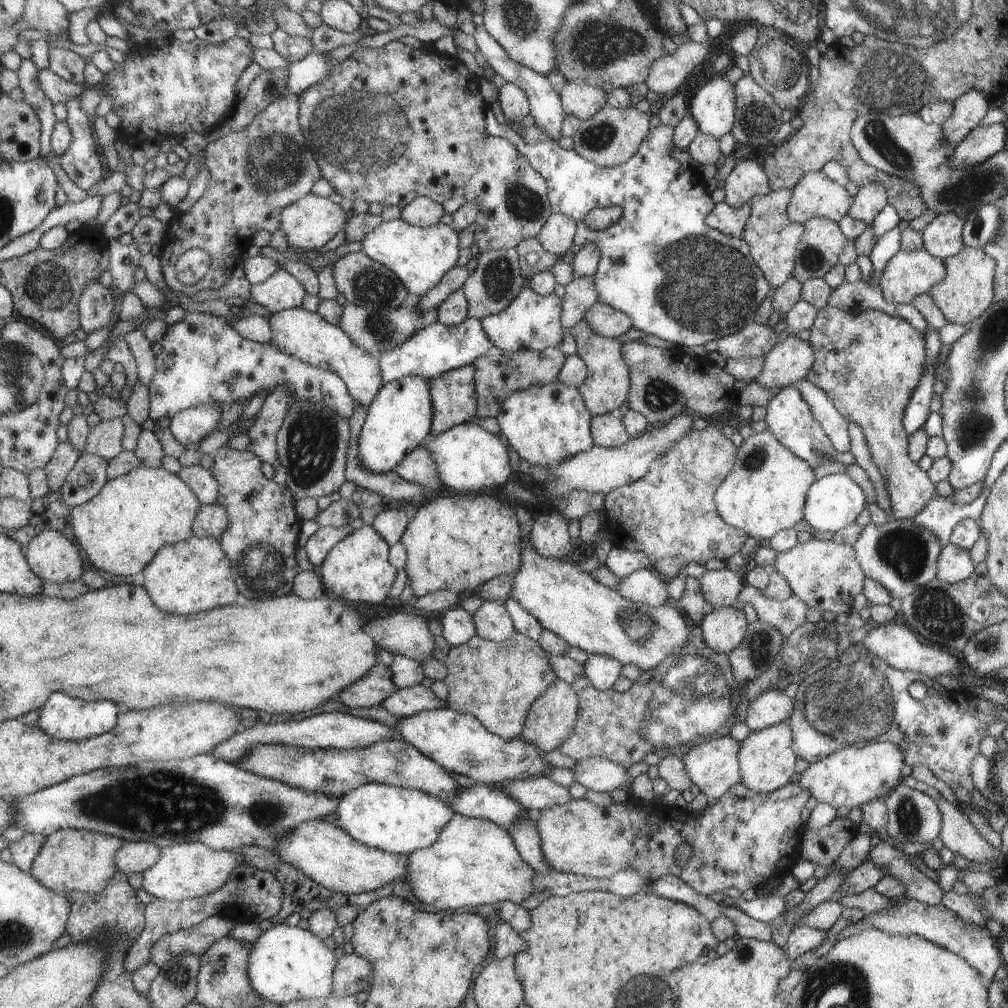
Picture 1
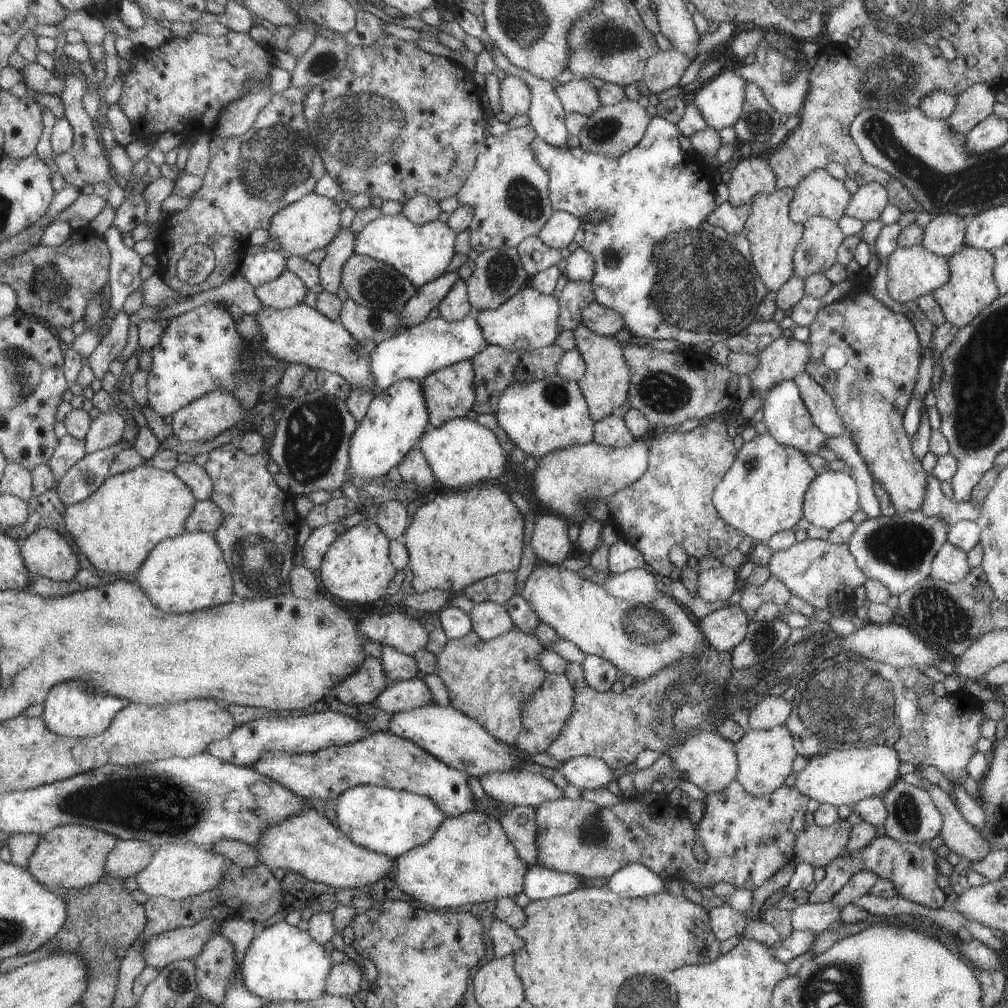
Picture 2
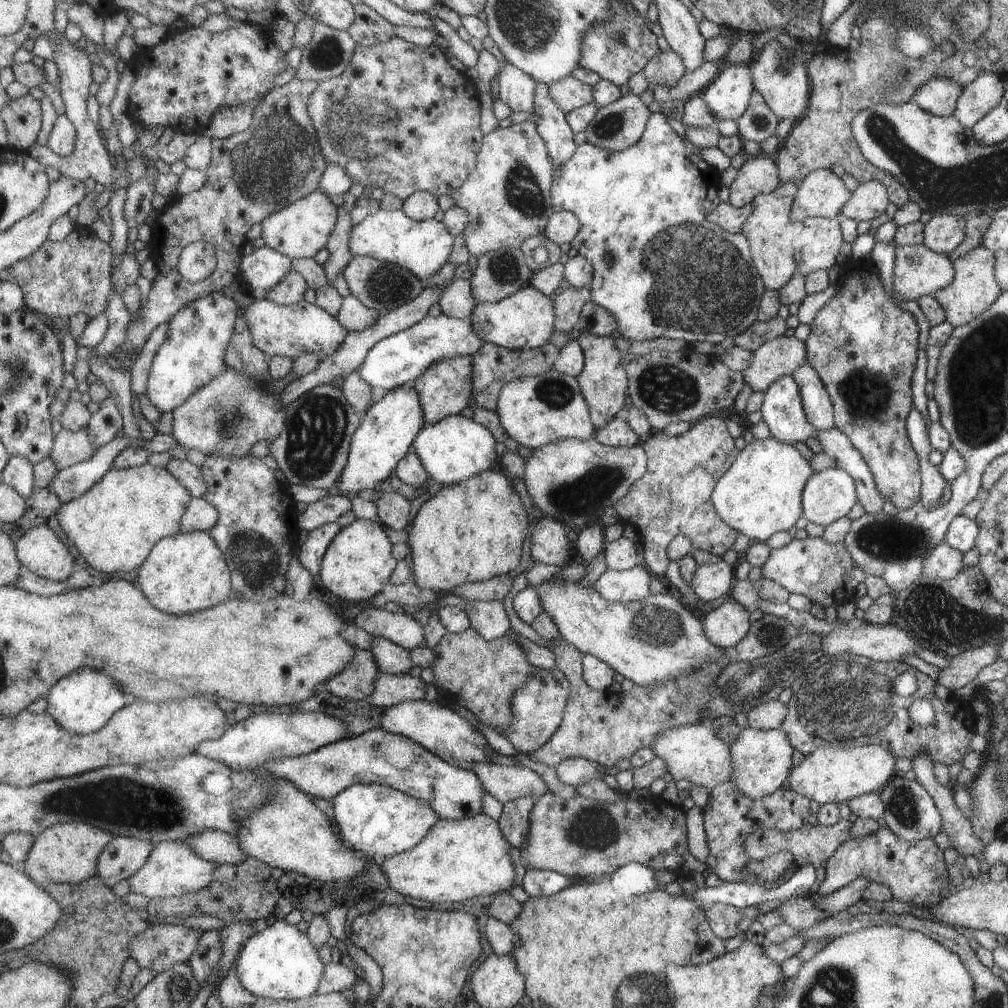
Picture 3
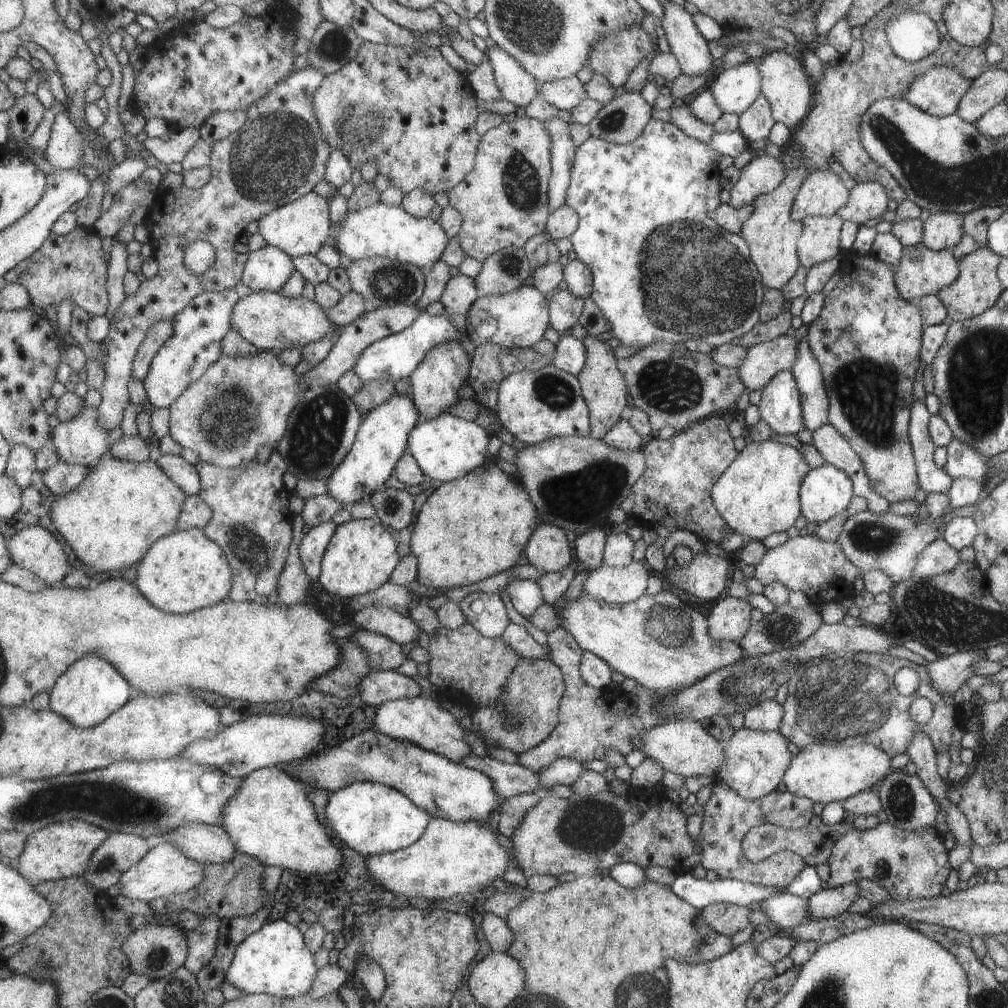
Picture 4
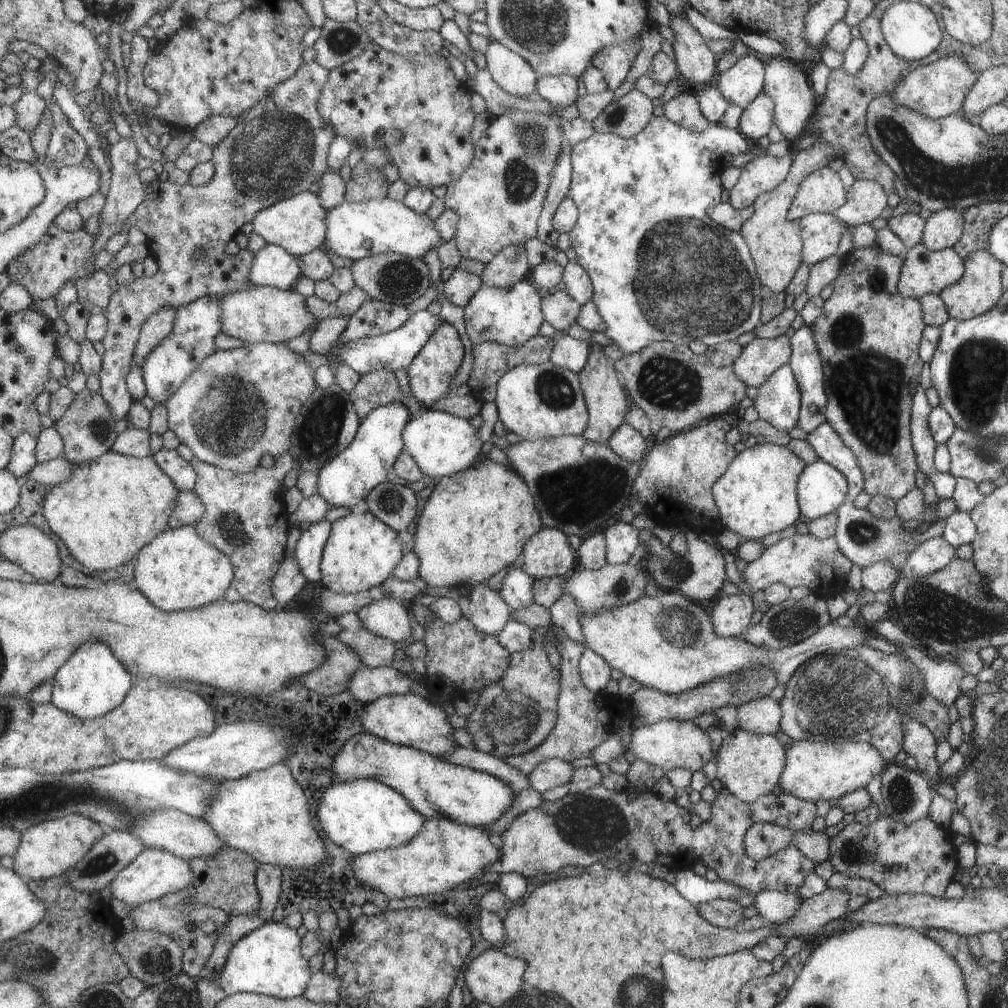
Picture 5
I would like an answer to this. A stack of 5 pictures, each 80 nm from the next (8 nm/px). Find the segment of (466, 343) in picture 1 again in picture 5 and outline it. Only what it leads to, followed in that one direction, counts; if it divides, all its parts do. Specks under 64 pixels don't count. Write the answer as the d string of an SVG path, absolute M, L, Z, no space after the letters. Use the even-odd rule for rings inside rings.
M427 310L417 311L409 315L399 328L385 334L363 337L362 339L351 341L343 341L342 335L340 335L336 339L336 343L328 351L328 354L333 353L337 355L343 365L352 368L360 376L378 368L385 368L393 372L398 368L406 370L441 324L439 316L431 315Z

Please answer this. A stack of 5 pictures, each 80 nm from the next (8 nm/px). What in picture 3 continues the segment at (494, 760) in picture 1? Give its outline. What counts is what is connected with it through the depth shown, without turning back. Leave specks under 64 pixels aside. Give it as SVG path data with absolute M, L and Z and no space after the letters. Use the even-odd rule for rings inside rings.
M425 699L404 701L384 710L381 715L380 728L387 732L409 737L423 748L428 749L441 760L466 771L471 771L473 764L489 763L493 750L483 738L483 735L458 713L449 708L441 707L436 701Z

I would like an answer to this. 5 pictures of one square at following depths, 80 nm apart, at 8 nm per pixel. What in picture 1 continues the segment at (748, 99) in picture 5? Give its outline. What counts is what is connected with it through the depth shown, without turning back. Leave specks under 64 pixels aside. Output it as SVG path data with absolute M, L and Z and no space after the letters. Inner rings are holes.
M718 74L703 84L689 100L687 112L697 123L698 132L717 140L732 130L735 116L735 88L733 83Z

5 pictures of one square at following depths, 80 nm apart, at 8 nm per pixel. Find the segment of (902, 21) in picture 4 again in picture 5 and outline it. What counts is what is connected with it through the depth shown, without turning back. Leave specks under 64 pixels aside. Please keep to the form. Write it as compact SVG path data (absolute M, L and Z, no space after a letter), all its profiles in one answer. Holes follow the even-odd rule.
M897 1L882 12L880 30L883 40L893 51L893 54L908 61L915 61L933 52L941 42L941 29L936 16L928 8L917 3Z

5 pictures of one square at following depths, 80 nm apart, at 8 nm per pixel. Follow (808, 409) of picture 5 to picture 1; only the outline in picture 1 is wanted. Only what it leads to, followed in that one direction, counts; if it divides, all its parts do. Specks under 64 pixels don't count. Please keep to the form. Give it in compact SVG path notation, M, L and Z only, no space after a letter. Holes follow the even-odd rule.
M799 379L793 386L807 403L813 418L820 424L833 449L840 453L849 451L850 437L847 422L827 400L825 393L803 379Z

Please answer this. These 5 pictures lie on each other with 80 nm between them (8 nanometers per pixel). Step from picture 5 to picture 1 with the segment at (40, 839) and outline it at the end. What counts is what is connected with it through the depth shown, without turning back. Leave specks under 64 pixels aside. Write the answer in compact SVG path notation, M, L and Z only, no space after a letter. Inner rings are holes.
M65 829L55 832L46 837L45 844L40 855L35 859L32 868L33 876L37 877L46 887L67 894L68 892L79 891L81 893L103 892L111 880L119 872L116 856L124 847L126 841L121 837L112 837L97 831L86 831L85 829Z

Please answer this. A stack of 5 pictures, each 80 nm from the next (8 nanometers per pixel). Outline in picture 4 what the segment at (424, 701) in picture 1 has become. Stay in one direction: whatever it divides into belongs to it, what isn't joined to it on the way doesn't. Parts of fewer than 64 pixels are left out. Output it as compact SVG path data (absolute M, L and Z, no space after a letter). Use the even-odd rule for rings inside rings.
M370 669L368 674L360 680L358 695L365 704L378 707L385 701L416 697L420 692L420 686L413 677L405 677L395 670Z

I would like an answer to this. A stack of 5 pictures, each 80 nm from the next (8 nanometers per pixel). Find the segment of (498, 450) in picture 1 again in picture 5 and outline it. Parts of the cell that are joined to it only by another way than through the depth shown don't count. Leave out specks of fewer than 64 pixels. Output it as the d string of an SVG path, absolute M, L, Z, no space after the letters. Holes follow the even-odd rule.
M426 409L412 416L402 432L404 448L420 468L420 471L431 478L455 475L472 466L473 460L479 456L481 440L477 438L477 430L467 422L467 419L455 418L447 411Z

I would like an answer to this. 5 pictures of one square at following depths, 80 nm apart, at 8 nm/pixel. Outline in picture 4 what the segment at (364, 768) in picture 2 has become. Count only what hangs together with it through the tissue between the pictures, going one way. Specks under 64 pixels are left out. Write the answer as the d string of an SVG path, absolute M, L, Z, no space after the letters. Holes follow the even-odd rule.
M372 728L325 748L321 753L315 751L315 754L299 762L281 763L278 767L287 771L291 778L329 793L357 781L387 785L404 793L413 804L424 808L433 817L455 822L488 821L491 812L498 806L496 799L499 794L495 792L492 780L482 772L454 763L409 741L388 737Z

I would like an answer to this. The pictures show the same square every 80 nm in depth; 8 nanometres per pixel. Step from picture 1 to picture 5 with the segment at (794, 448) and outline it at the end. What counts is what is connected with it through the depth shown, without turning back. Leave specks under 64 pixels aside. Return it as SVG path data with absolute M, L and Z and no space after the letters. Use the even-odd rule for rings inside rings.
M788 364L777 368L776 372L758 388L758 395L753 401L758 412L758 418L765 420L777 430L789 430L795 427L797 414L800 409L800 392L797 381Z

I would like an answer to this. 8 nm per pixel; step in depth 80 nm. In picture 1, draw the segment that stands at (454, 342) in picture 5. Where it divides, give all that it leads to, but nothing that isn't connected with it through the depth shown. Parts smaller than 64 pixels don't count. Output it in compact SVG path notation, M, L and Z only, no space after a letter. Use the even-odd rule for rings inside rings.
M465 365L429 380L432 399L431 434L437 436L475 416L475 369Z

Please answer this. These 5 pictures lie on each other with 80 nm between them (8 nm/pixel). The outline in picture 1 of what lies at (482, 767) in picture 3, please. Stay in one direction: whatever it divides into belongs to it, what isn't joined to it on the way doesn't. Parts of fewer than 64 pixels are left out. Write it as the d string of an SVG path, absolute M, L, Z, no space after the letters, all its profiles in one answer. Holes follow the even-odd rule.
M537 777L518 781L505 781L495 786L498 791L513 797L525 809L537 808L543 811L544 808L556 807L571 800L568 788L559 785L547 777Z

